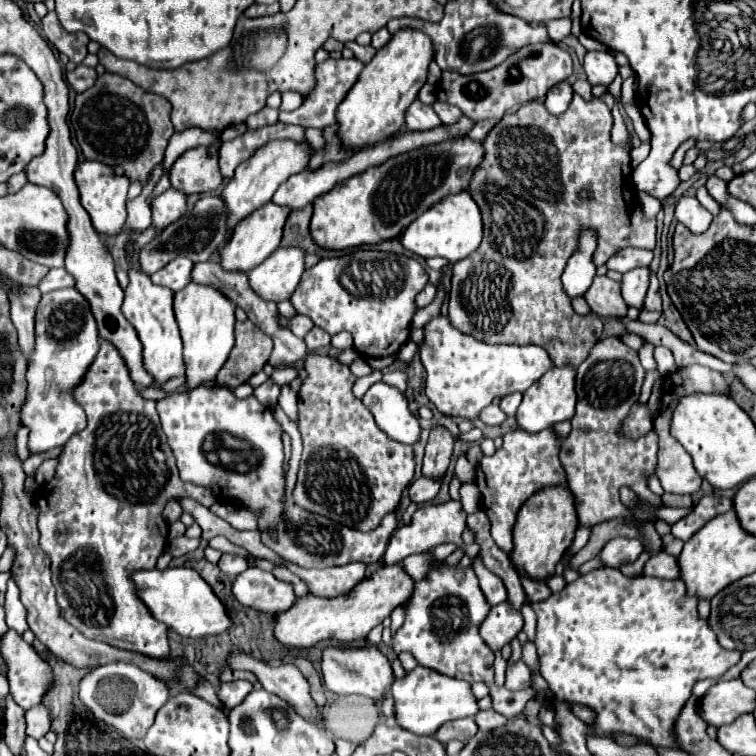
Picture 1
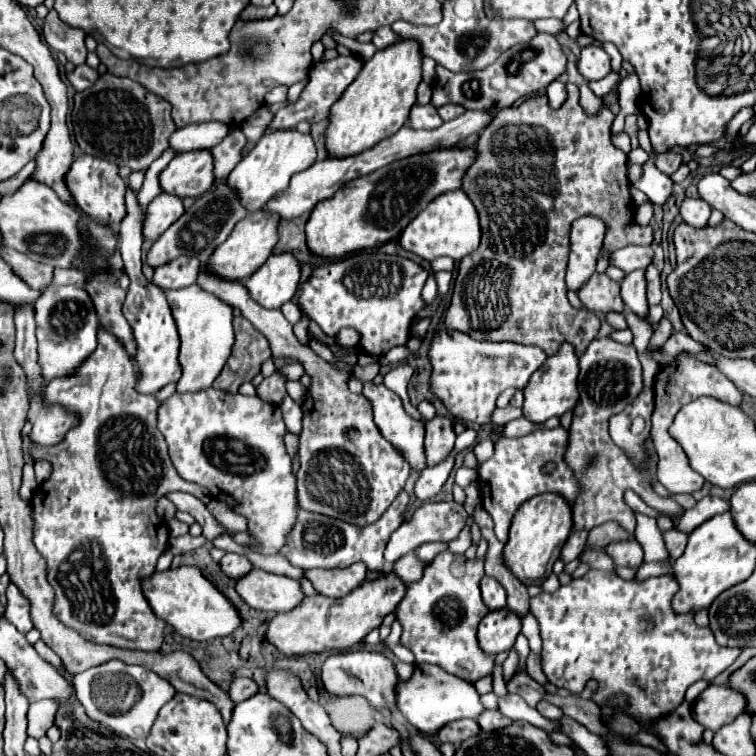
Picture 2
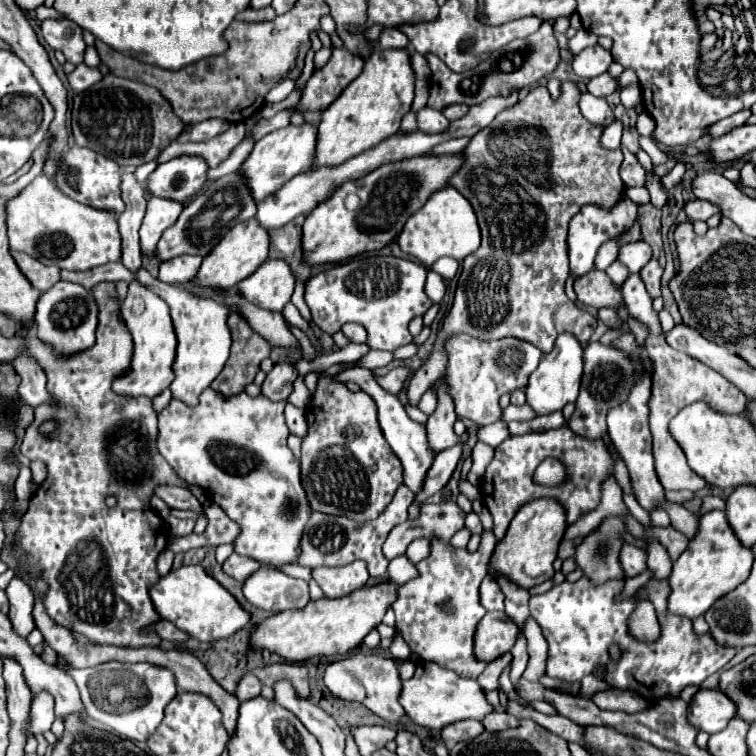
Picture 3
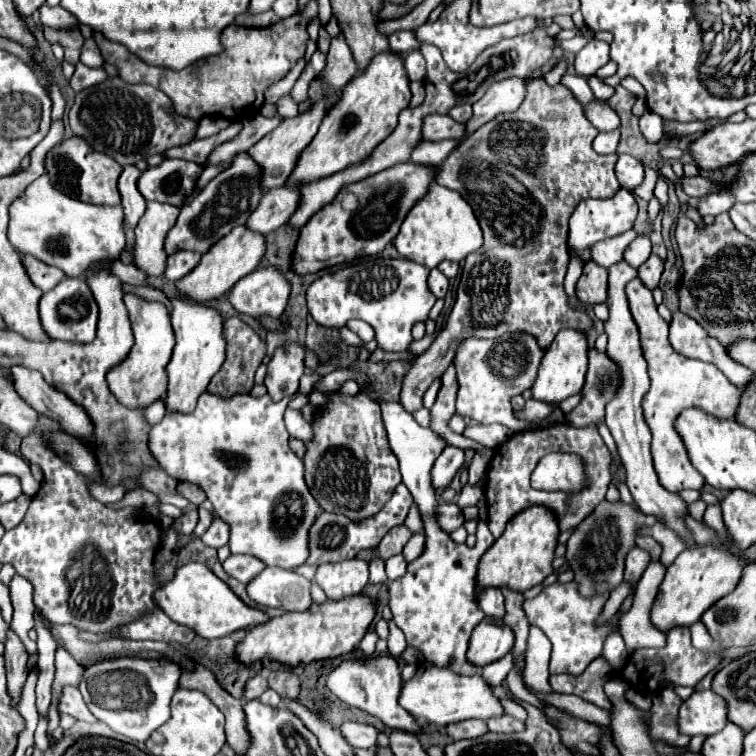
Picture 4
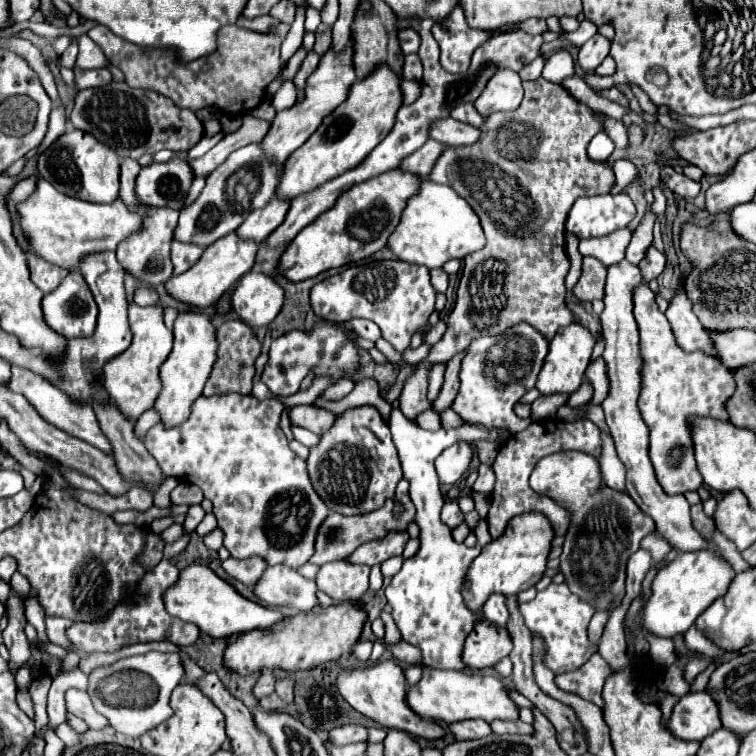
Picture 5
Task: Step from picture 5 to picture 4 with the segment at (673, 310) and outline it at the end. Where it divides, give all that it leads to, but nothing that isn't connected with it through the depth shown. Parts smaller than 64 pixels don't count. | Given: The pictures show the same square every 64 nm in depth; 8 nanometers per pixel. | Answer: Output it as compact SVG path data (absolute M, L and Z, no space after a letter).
M676 310L672 314L670 342L680 354L688 358L698 358L716 364L738 388L744 388L744 384L752 378L752 372L748 368L736 364L724 352L724 346L716 338L708 336L708 332L704 332L704 328L694 318L686 316L682 310Z

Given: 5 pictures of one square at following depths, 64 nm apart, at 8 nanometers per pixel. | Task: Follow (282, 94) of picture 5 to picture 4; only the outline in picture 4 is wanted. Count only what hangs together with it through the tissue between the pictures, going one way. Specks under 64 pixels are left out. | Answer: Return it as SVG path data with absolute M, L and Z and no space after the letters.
M284 94L284 96L276 102L276 114L278 114L278 116L296 116L296 114L298 114L298 104L294 102L292 94Z

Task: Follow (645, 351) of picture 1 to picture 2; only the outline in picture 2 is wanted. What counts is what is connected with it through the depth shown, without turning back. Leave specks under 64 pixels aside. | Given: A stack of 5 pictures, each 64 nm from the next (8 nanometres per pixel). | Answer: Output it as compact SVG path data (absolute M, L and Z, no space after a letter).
M662 316L660 324L658 324L658 326L656 326L656 330L654 330L654 336L650 338L648 350L650 350L652 346L660 346L660 344L664 344L664 342L670 338L670 334L672 334L672 332L674 332L674 330L672 330L672 324L670 324L668 316Z

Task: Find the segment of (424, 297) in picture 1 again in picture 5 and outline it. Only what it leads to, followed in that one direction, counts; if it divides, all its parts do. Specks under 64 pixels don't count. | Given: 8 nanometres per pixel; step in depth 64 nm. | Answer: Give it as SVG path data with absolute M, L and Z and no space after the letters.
M434 268L434 270L430 270L430 274L432 274L434 290L436 292L446 292L446 288L448 288L448 274L442 268Z

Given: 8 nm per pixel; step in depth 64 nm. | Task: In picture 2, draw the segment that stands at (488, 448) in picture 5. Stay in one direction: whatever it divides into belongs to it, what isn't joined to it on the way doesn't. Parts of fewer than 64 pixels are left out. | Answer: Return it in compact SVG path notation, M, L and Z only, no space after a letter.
M436 416L426 422L426 456L428 456L428 466L438 464L448 456L448 452L454 446L456 434L454 434L454 422L448 416Z

